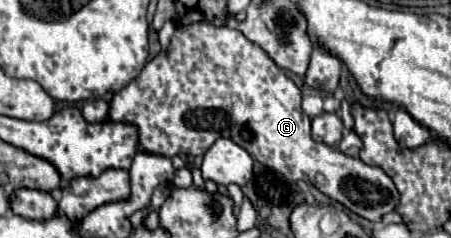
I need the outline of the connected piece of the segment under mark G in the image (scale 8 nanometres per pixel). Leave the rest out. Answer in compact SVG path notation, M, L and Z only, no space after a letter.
M199 22L187 28L177 28L169 52L161 52L157 58L145 64L141 74L119 90L109 108L113 122L133 122L139 126L139 148L173 158L175 154L197 156L205 154L209 146L225 136L243 146L263 166L277 170L287 180L311 182L317 190L347 206L351 212L379 222L383 214L393 212L399 204L399 192L393 180L377 166L363 164L359 158L345 156L333 146L317 144L311 138L309 116L301 110L301 90L293 84L285 72L275 66L267 52L253 42L247 42L239 30L213 28L207 22Z

